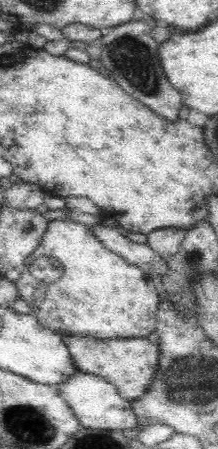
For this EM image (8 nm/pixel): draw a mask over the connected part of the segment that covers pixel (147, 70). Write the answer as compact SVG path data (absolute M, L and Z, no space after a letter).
M130 19L126 23L108 27L96 42L100 44L102 53L97 65L108 69L110 79L116 80L128 95L141 101L162 118L170 122L182 120L178 117L183 107L180 92L166 77L158 57L159 43L154 41L152 29L144 23L144 20Z

